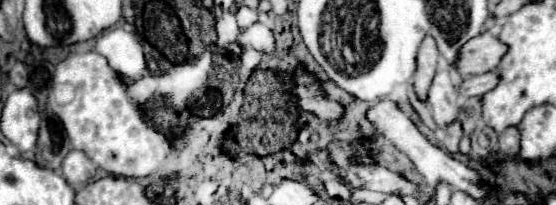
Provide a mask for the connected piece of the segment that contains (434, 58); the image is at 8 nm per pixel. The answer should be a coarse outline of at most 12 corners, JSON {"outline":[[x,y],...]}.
{"outline":[[427,35],[419,47],[415,93],[427,101],[439,51]]}

